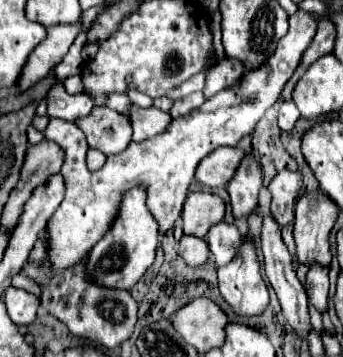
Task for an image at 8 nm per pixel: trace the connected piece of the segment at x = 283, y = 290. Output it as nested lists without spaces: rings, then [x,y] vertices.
[[[270,215],[264,217],[264,227],[262,227],[262,253],[264,253],[264,271],[266,271],[266,277],[268,277],[272,289],[276,291],[276,295],[280,299],[280,305],[282,305],[282,311],[284,311],[284,317],[286,317],[288,325],[294,327],[294,331],[302,339],[306,339],[308,337],[308,331],[310,331],[308,297],[306,297],[306,291],[304,291],[302,283],[296,277],[296,269],[292,265],[290,253],[288,253],[284,241],[280,237],[280,227],[278,227],[278,223]]]

